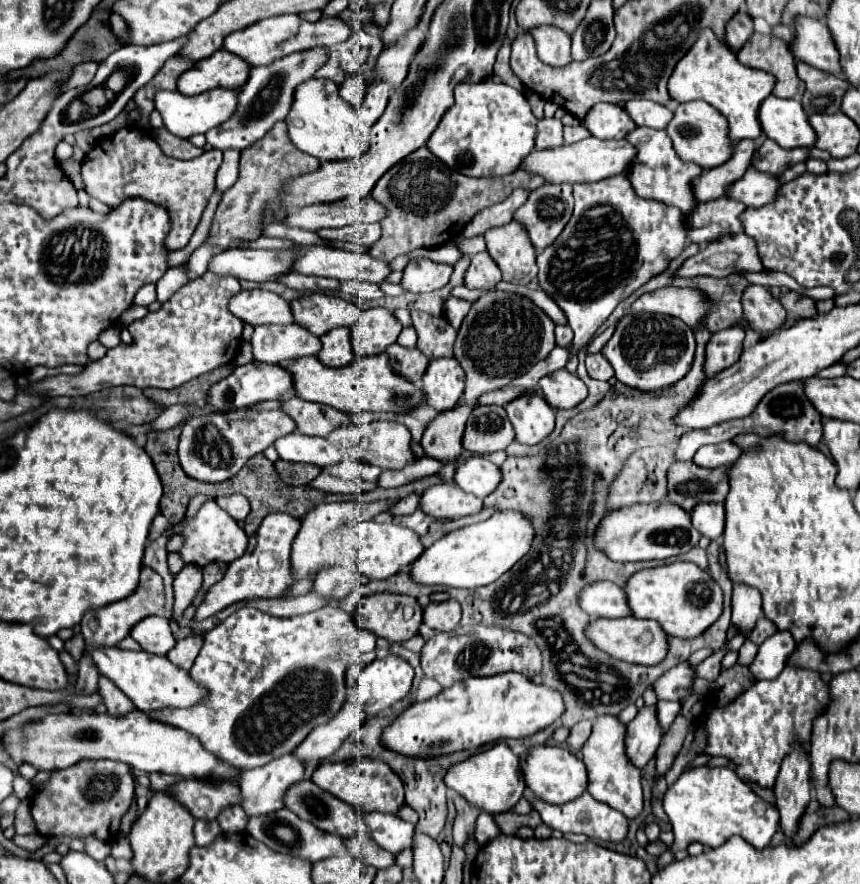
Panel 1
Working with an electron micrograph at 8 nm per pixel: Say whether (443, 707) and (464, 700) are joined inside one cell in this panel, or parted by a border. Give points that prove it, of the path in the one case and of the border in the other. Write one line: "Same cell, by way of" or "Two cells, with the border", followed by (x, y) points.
Same cell, by way of (454, 706)

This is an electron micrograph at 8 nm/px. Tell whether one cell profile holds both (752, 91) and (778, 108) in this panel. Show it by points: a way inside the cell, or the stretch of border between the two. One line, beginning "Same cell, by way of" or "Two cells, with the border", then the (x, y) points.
Two cells, with the border (762, 139), (761, 124), (759, 123), (759, 118), (757, 117), (757, 115), (761, 103), (767, 97), (769, 97), (769, 95), (772, 94)

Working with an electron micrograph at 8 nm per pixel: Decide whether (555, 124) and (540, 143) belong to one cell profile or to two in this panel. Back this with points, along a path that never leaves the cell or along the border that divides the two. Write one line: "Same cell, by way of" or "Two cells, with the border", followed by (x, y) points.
Same cell, by way of (552, 140)

